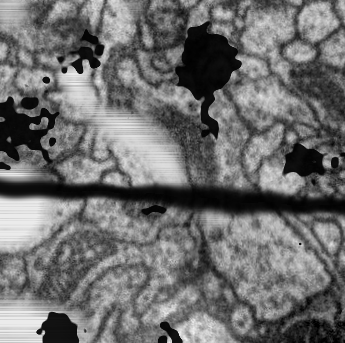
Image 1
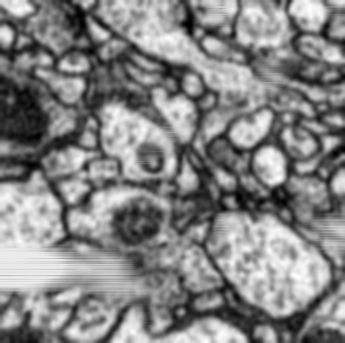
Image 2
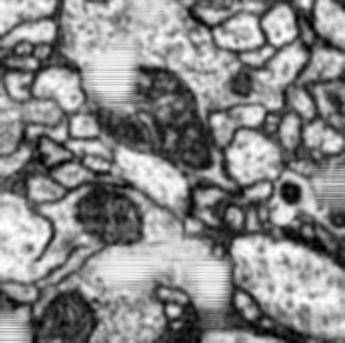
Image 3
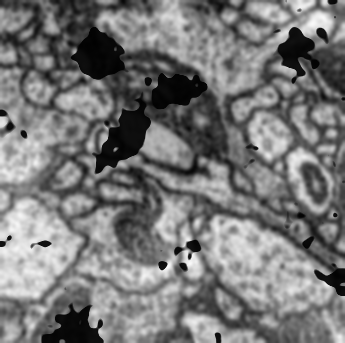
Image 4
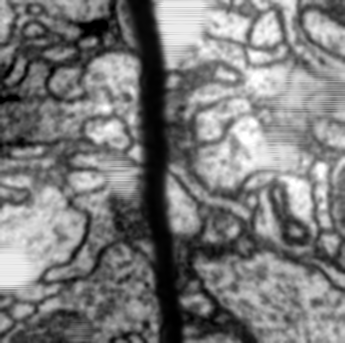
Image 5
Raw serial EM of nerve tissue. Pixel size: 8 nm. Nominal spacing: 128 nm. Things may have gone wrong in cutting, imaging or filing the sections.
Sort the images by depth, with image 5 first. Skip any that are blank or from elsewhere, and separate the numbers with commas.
5, 3, 4, 1, 2

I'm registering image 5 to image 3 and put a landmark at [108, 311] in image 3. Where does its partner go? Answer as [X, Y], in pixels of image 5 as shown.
[116, 312]

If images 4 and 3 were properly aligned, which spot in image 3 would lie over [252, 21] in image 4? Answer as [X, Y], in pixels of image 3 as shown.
[241, 43]

